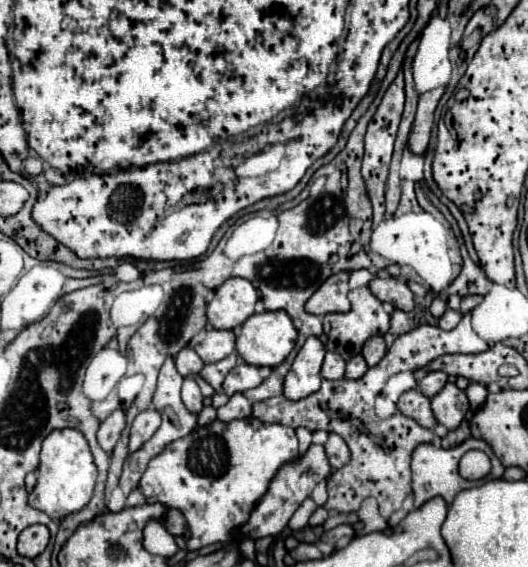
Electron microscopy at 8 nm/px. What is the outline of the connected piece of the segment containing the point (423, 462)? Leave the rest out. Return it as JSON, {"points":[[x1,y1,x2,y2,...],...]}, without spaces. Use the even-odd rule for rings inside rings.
{"points":[[468,438,468,440,464,440,460,446,450,448,450,450,434,448,432,444,420,444,420,448,416,448,414,454,412,454,412,490,414,490,414,506,420,508,424,502,432,500,434,496,442,496,442,498,446,500,446,504,450,506,452,500,454,500,454,496,456,496,460,490,480,486,480,484,484,484,484,482,488,482,488,480,494,480,494,478,502,478,502,474,504,474,502,462,496,458,496,454,492,452,492,448,490,448,484,440],[472,448,478,448,478,450,482,450,482,452,486,452,486,454,490,456,490,460,492,460,492,472,490,472,486,478,476,480,476,482,464,480,464,478,458,474,458,462,460,462,460,458,462,458,468,450,472,450]]}

